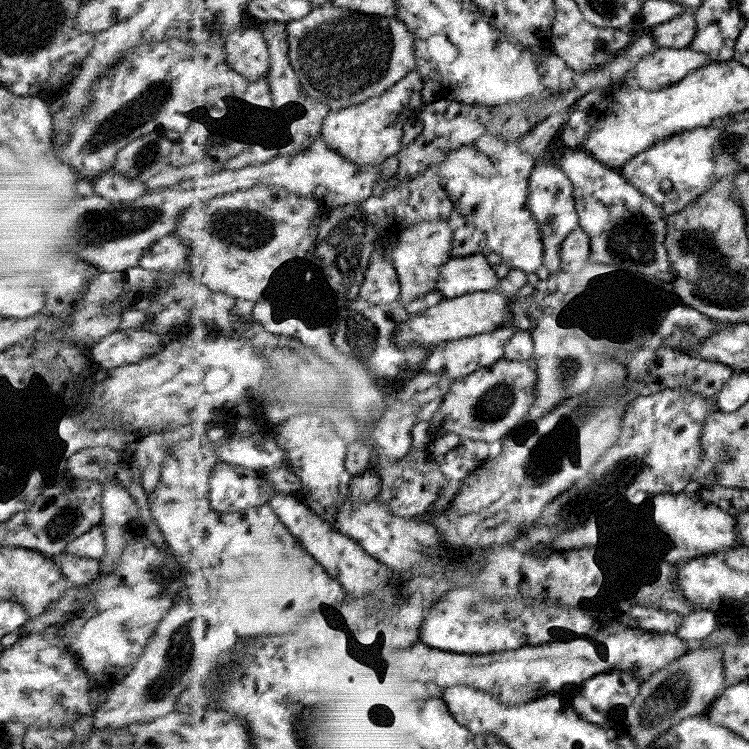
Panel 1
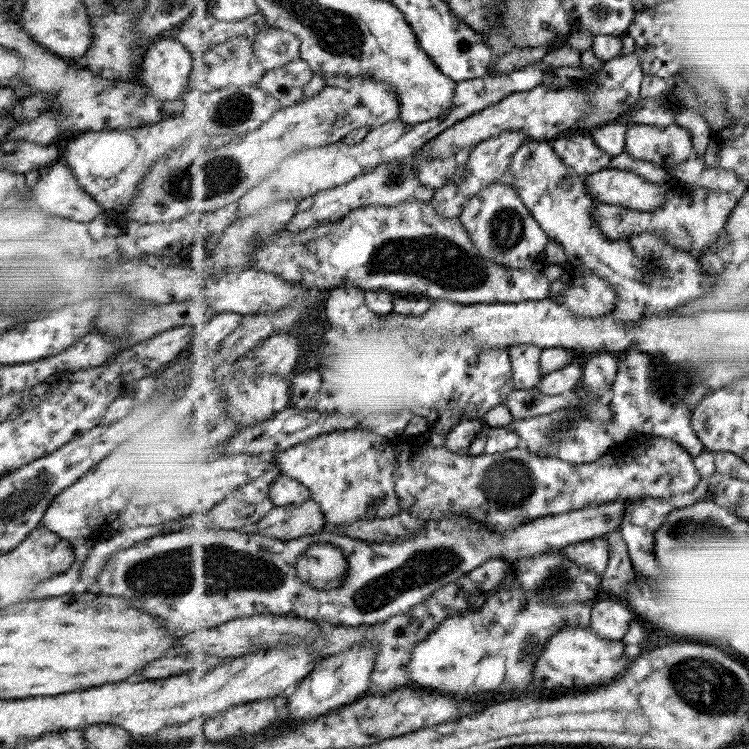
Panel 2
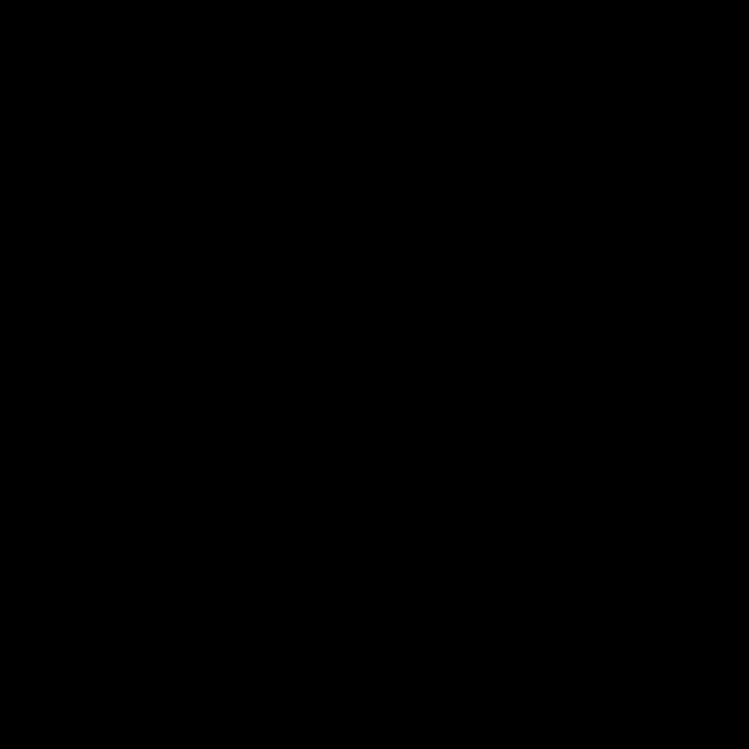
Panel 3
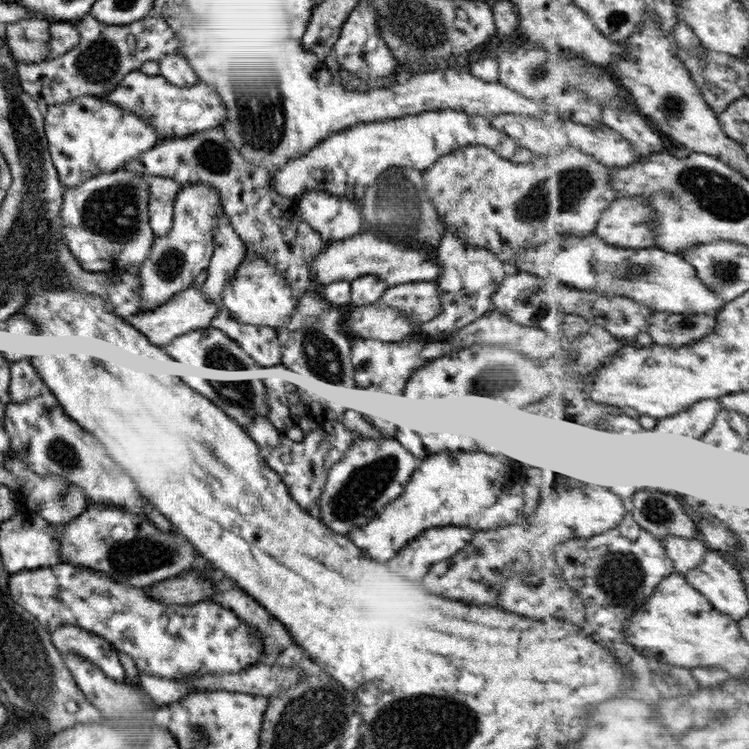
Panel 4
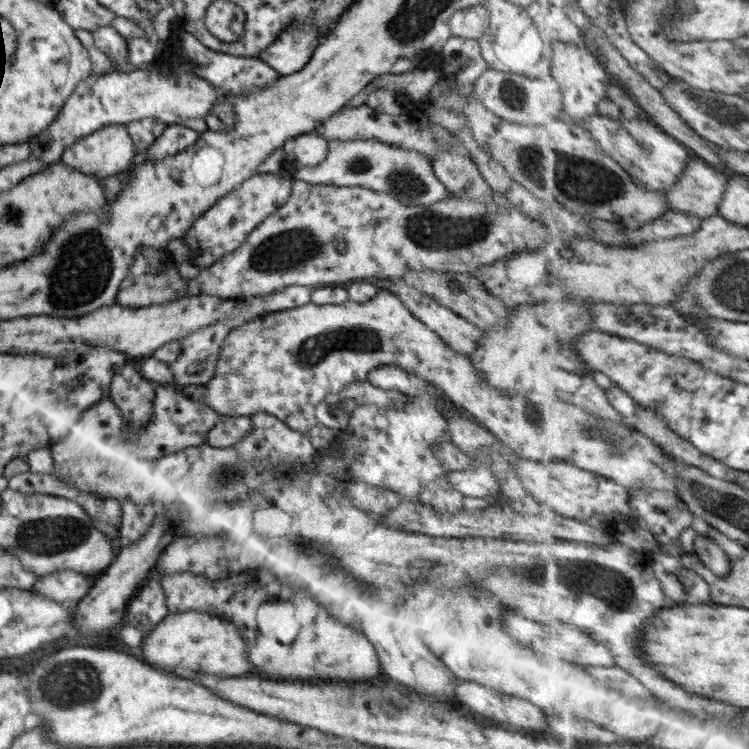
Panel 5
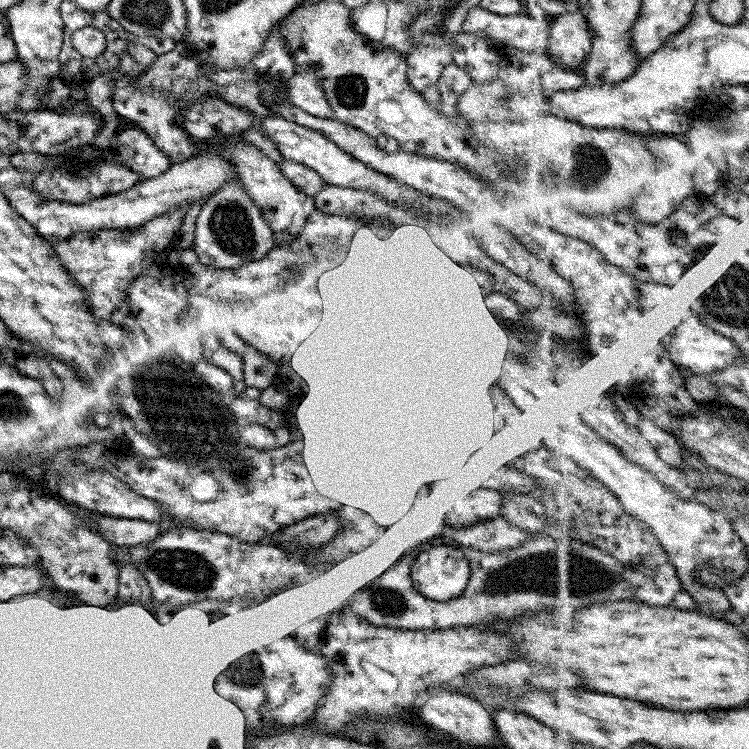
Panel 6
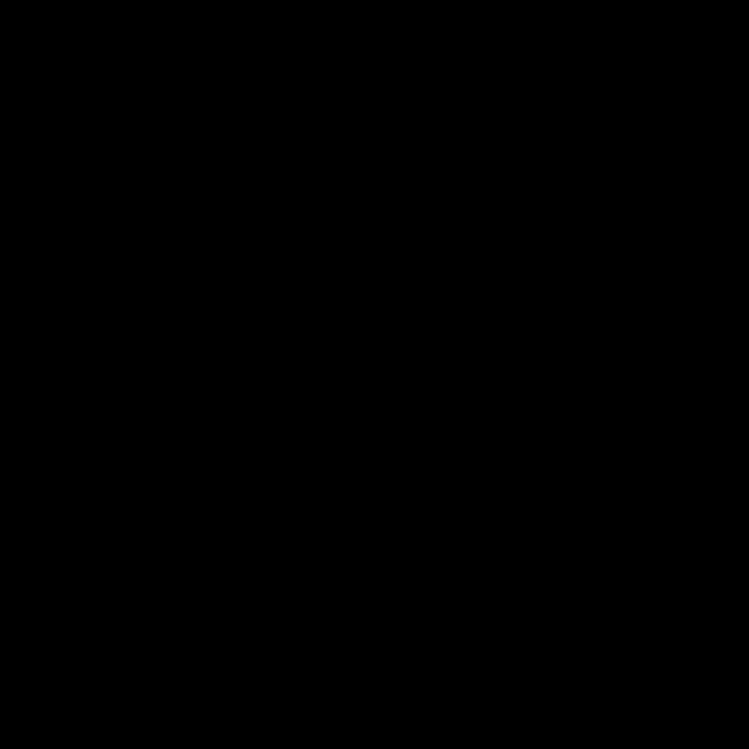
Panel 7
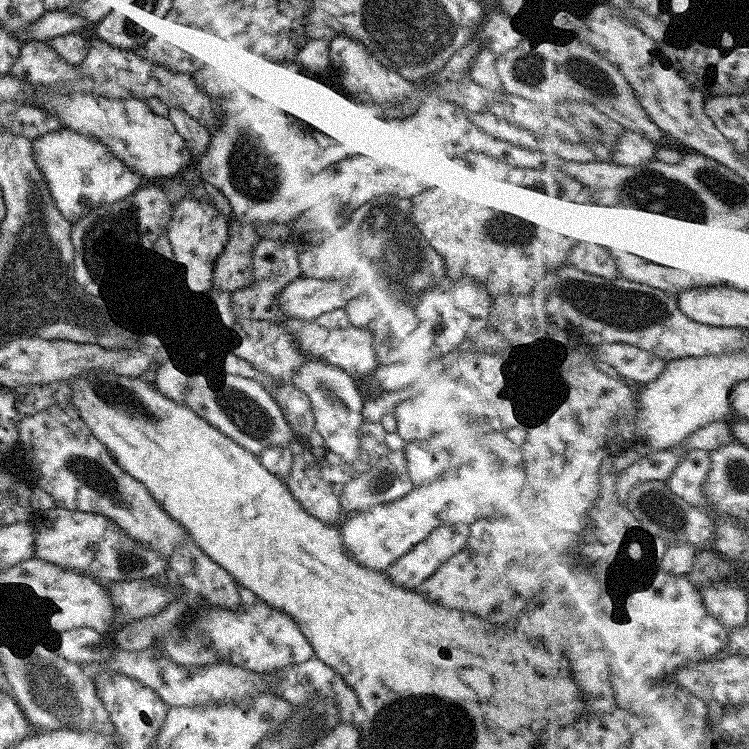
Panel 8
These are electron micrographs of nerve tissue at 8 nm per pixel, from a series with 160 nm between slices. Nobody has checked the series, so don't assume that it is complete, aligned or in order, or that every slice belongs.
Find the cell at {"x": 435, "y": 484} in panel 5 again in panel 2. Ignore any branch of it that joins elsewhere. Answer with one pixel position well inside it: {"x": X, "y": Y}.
{"x": 294, "y": 522}

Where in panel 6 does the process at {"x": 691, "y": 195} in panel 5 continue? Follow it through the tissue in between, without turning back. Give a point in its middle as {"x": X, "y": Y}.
{"x": 664, "y": 197}

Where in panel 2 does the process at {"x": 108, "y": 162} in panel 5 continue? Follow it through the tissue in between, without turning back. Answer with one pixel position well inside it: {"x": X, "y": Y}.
{"x": 667, "y": 147}

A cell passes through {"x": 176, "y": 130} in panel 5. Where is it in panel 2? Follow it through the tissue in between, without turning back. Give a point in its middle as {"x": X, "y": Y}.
{"x": 579, "y": 153}

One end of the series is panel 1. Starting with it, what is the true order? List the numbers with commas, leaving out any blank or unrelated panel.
1, 8, 4, 6, 2, 5

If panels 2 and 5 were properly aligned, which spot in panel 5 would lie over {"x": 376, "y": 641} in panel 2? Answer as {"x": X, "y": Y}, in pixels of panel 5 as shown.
{"x": 386, "y": 638}

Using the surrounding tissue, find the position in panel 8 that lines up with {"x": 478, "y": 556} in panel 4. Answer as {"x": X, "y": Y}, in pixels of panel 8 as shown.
{"x": 483, "y": 554}

